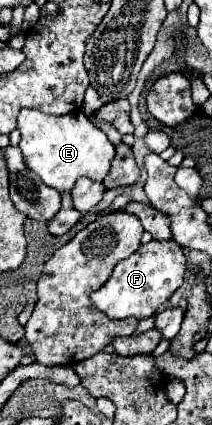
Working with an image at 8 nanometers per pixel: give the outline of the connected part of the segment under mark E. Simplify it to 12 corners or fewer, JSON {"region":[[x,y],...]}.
{"region":[[22,108],[18,146],[46,186],[102,182],[116,154],[80,110]]}

